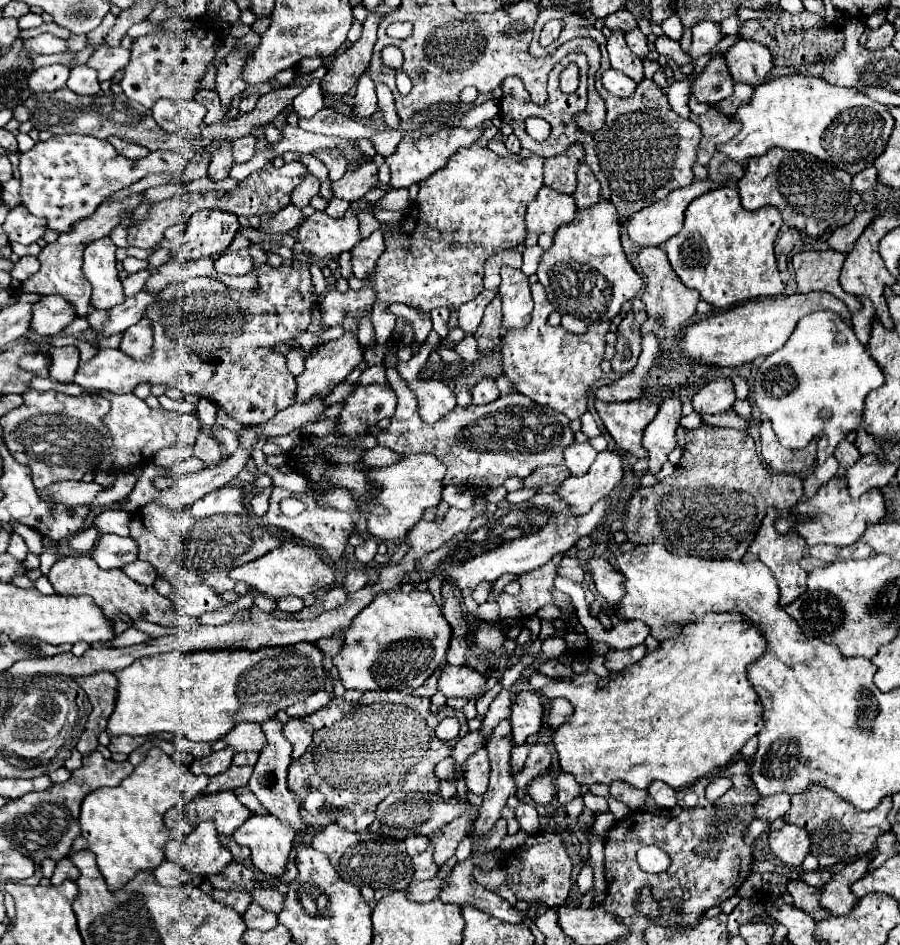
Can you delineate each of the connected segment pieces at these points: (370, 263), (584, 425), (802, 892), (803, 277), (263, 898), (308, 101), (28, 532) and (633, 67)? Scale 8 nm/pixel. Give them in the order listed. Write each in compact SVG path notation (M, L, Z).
M379 229L373 231L361 243L357 243L357 247L351 249L351 265L355 277L365 279L375 269L375 263L383 251L385 251L385 237Z
M589 411L581 417L581 431L583 431L589 439L601 435L601 429L597 427L597 423L595 423L595 419L593 419L593 415L591 415Z
M795 879L795 881L789 881L789 883L787 883L787 891L791 893L795 907L799 907L801 911L813 915L813 919L823 921L823 919L827 919L827 917L831 915L831 913L829 913L825 907L821 907L821 903L819 903L821 889L815 889L815 887L803 883L801 879Z
M801 251L793 257L795 267L795 281L799 293L809 291L829 291L839 297L851 313L861 309L861 303L855 295L849 295L839 285L839 273L843 267L845 255L839 251Z
M255 887L251 891L251 897L253 897L255 903L259 903L261 907L271 909L275 913L279 913L281 907L283 907L281 905L281 893L277 889L261 889L261 887Z
M319 81L317 83L311 83L301 95L297 95L293 99L293 111L301 119L313 117L321 107L323 107L323 93L319 91Z
M9 523L9 525L13 527L13 533L19 533L25 539L31 553L35 553L35 555L41 553L41 535L37 533L37 529L29 529L23 523Z
M623 31L611 33L611 37L607 39L607 51L609 51L609 59L611 59L613 69L625 73L627 77L635 79L637 83L643 81L643 63L641 63L641 59L637 59L629 51Z

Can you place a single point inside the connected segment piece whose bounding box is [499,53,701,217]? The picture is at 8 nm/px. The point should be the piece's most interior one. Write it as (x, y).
(644, 151)

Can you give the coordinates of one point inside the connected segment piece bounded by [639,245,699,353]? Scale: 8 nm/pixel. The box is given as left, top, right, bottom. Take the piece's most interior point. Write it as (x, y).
(670, 305)

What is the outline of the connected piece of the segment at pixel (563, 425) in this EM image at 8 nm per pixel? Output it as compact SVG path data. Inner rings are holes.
M383 365L383 367L385 367L387 381L397 391L399 403L397 403L397 411L391 417L389 425L379 431L377 445L389 447L399 455L429 453L429 455L437 457L447 467L447 473L449 473L449 475L445 475L445 481L443 481L445 485L443 487L447 487L447 485L471 487L471 489L473 487L499 487L499 485L503 485L503 481L507 477L525 477L539 465L559 465L559 463L563 463L561 451L569 443L573 443L573 431L569 427L569 419L563 413L553 411L553 409L543 407L543 405L537 405L521 393L509 393L505 397L499 397L493 403L487 403L487 405L467 405L467 407L457 405L449 415L445 415L437 423L429 425L419 417L417 397L415 397L413 391L409 391L409 385L399 377L399 373L393 367L389 367L389 365Z

